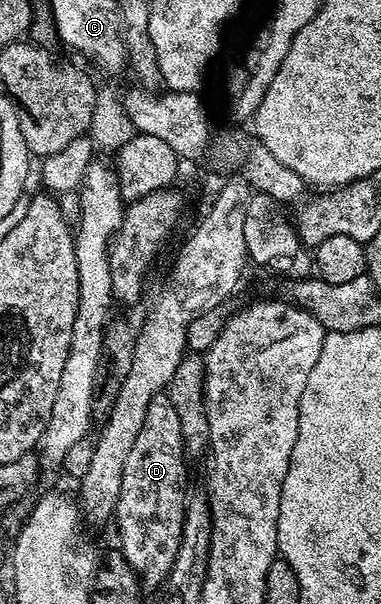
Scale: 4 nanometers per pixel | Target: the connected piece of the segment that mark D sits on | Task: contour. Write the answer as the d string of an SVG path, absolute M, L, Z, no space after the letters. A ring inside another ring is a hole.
M157 396L145 412L145 422L121 476L121 492L113 515L119 529L118 549L132 566L140 583L159 586L175 566L183 542L183 460L185 451L181 420L166 396Z

